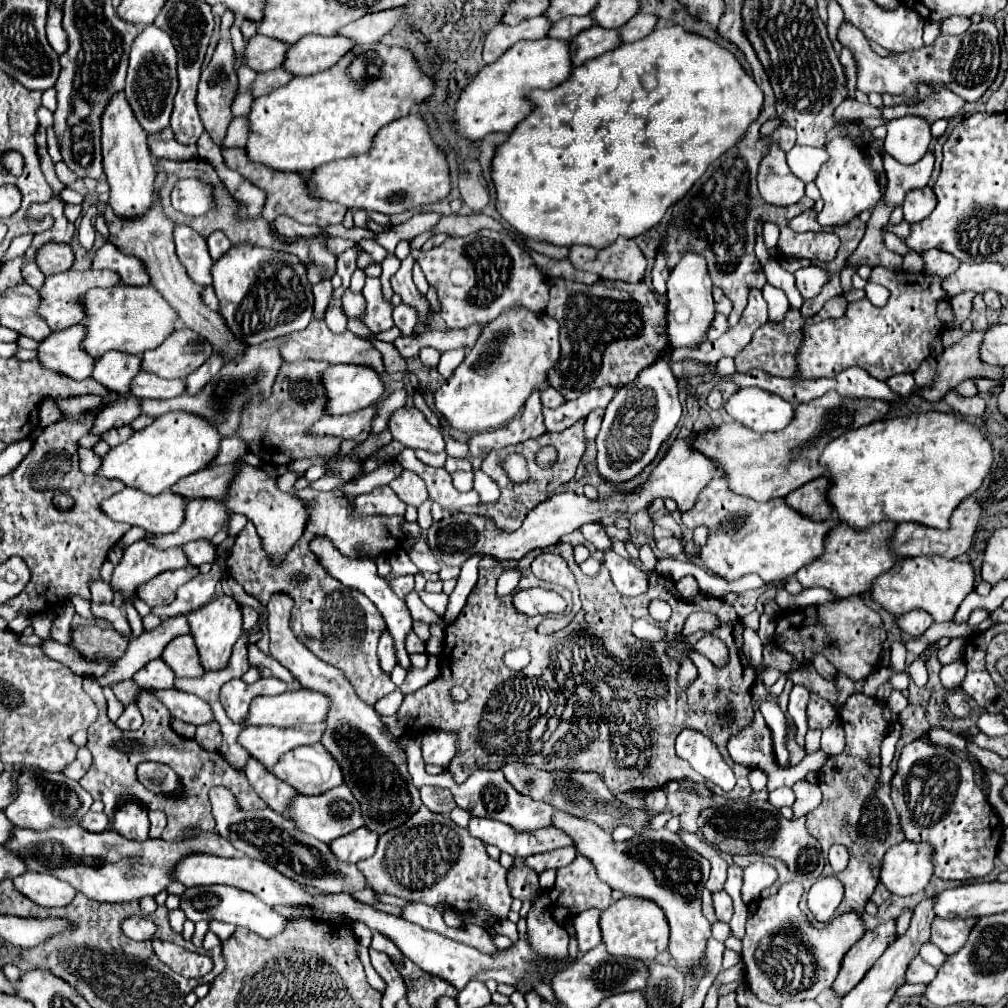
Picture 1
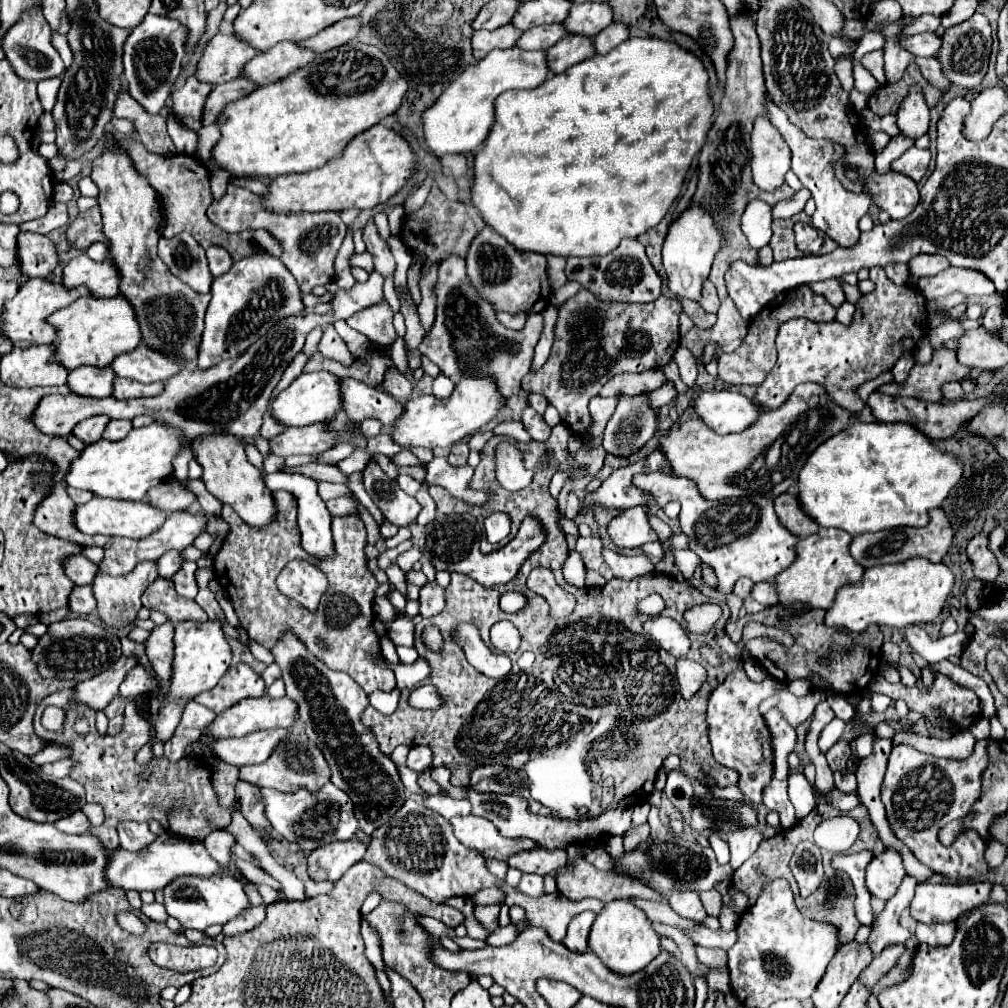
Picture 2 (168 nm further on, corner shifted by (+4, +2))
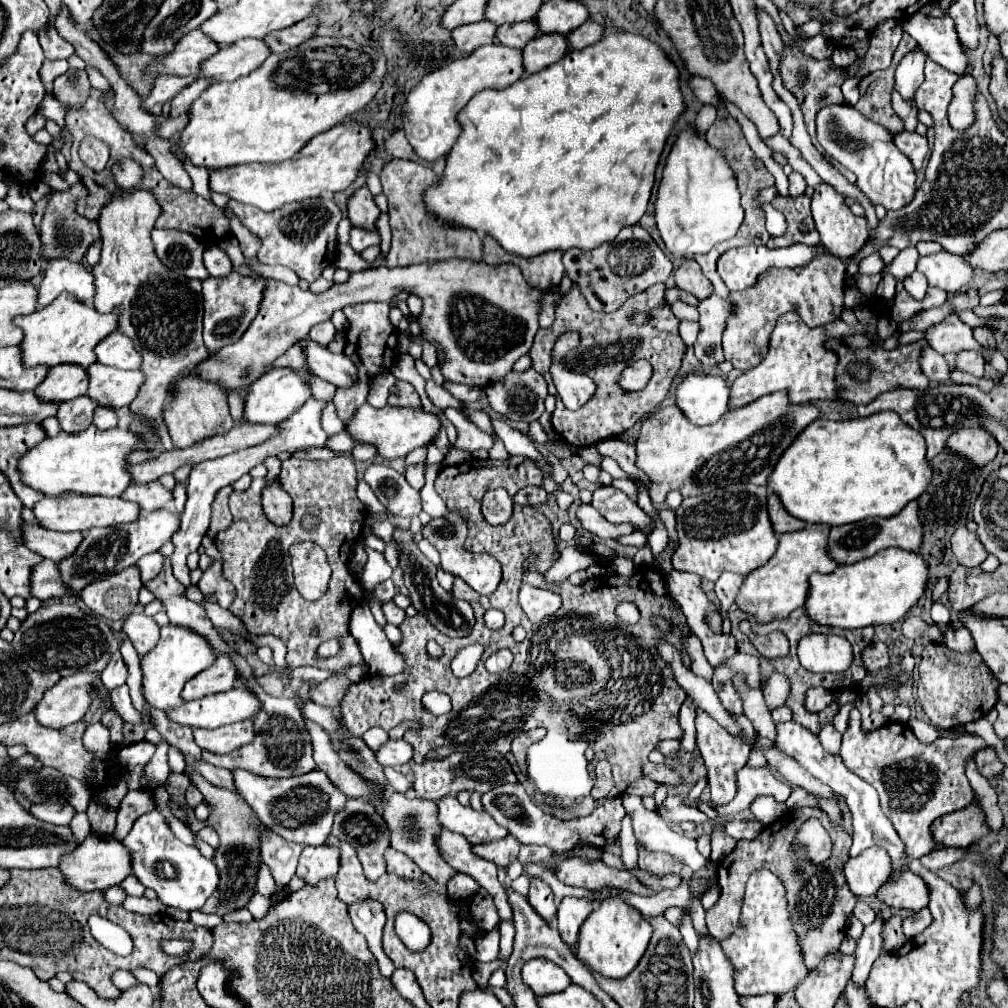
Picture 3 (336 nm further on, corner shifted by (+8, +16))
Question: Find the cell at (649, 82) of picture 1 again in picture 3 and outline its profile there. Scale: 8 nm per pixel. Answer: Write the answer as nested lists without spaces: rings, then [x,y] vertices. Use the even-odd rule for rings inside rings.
[[[615,32],[603,36],[599,42],[583,48],[573,50],[565,54],[559,62],[551,64],[549,68],[523,76],[515,84],[493,90],[487,88],[479,94],[475,94],[467,108],[459,112],[459,122],[463,124],[463,132],[451,152],[447,154],[447,166],[439,182],[427,190],[425,202],[427,208],[440,220],[457,226],[475,228],[483,234],[491,234],[507,252],[513,252],[517,256],[537,256],[547,250],[569,250],[569,248],[581,248],[591,250],[601,246],[603,242],[615,240],[621,228],[633,226],[641,220],[641,216],[647,212],[647,204],[651,198],[653,182],[655,182],[655,170],[661,158],[661,152],[667,144],[667,138],[671,136],[677,120],[687,110],[687,104],[683,100],[681,88],[679,88],[679,70],[673,64],[673,60],[663,52],[663,48],[645,36],[635,36],[629,32]]]

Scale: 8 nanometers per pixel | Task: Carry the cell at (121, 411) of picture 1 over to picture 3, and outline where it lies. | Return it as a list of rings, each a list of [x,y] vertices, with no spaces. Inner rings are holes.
[[[79,396],[75,400],[67,400],[59,406],[57,418],[65,432],[81,432],[93,422],[93,412],[99,404],[89,396]]]

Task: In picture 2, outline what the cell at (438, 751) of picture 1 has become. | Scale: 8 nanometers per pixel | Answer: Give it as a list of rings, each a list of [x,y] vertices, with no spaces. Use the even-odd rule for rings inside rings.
[[[415,746],[415,748],[411,748],[411,752],[409,752],[409,756],[407,756],[407,768],[411,768],[411,770],[415,770],[417,774],[421,774],[421,772],[425,772],[429,766],[431,766],[431,760],[433,760],[433,754],[431,754],[431,750],[425,746]]]

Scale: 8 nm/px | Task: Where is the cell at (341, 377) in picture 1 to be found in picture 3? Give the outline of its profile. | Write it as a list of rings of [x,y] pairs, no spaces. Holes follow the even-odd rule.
[[[273,368],[265,376],[261,376],[255,384],[251,384],[247,402],[245,402],[245,420],[251,424],[279,424],[287,420],[293,412],[301,408],[303,402],[311,398],[309,380],[313,378],[309,368],[291,370],[291,368]]]

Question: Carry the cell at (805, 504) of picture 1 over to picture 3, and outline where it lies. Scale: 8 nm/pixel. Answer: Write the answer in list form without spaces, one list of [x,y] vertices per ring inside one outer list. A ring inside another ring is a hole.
[[[775,492],[769,494],[769,518],[771,518],[771,524],[773,524],[773,530],[777,534],[781,532],[793,532],[793,530],[801,530],[805,524],[803,520],[795,520],[795,516],[791,516],[783,504],[779,504],[779,496],[775,496]]]

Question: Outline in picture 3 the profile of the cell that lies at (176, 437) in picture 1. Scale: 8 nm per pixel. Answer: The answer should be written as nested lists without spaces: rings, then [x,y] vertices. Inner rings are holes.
[[[91,424],[83,432],[61,432],[55,438],[43,440],[21,458],[21,480],[31,488],[41,490],[49,498],[67,490],[95,496],[121,496],[131,484],[131,476],[127,476],[127,456],[139,448],[141,434],[127,428],[99,430]]]

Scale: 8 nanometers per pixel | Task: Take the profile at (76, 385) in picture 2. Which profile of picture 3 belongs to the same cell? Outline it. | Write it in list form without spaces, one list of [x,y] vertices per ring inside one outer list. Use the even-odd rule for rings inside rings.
[[[59,364],[49,370],[47,378],[35,388],[35,394],[45,402],[65,402],[87,392],[87,368],[79,368],[79,364]]]

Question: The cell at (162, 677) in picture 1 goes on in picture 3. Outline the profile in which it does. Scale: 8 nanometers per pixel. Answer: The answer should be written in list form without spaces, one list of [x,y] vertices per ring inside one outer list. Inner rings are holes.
[[[115,652],[107,664],[107,668],[101,672],[101,682],[107,690],[113,690],[127,680],[127,664],[121,658],[121,652]]]

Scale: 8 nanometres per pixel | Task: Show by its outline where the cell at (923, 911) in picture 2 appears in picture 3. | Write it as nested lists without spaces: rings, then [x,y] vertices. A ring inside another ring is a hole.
[[[905,872],[899,880],[887,882],[879,888],[877,898],[893,908],[909,908],[913,912],[919,912],[929,904],[929,892],[927,884],[921,876],[915,876],[915,872]]]

